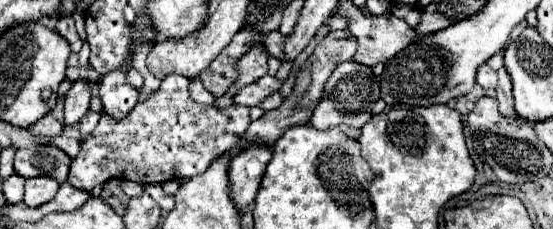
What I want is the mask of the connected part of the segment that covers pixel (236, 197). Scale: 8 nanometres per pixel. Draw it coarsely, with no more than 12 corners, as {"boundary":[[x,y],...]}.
{"boundary":[[251,147],[229,163],[229,199],[253,203],[271,149]]}

